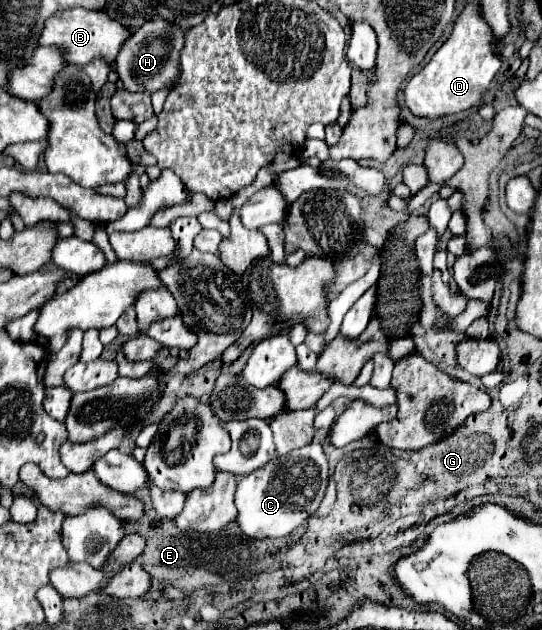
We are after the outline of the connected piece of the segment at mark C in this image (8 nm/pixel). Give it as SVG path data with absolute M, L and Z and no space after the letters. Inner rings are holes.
M318 438L302 448L278 456L238 480L236 524L250 538L282 538L302 526L320 506L328 484L328 462Z

